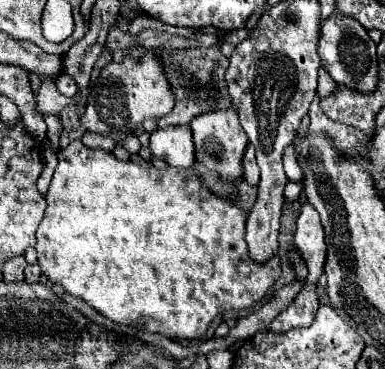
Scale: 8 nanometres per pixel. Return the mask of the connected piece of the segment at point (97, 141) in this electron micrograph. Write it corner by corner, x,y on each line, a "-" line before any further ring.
86,133
86,135
82,137
82,143
84,143
86,147
90,147
90,149
106,149
106,147
102,145
102,141
104,141
104,143
108,143
108,139
106,139
104,135
94,135
94,133

